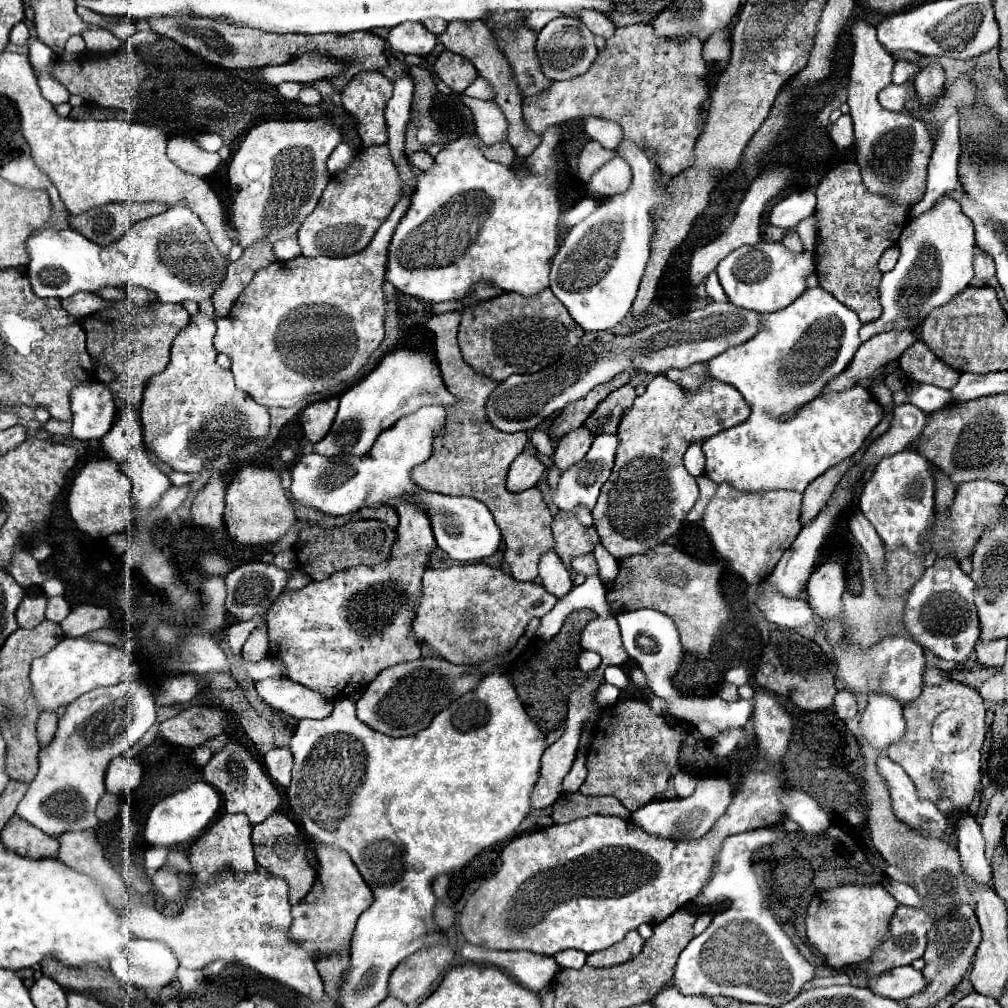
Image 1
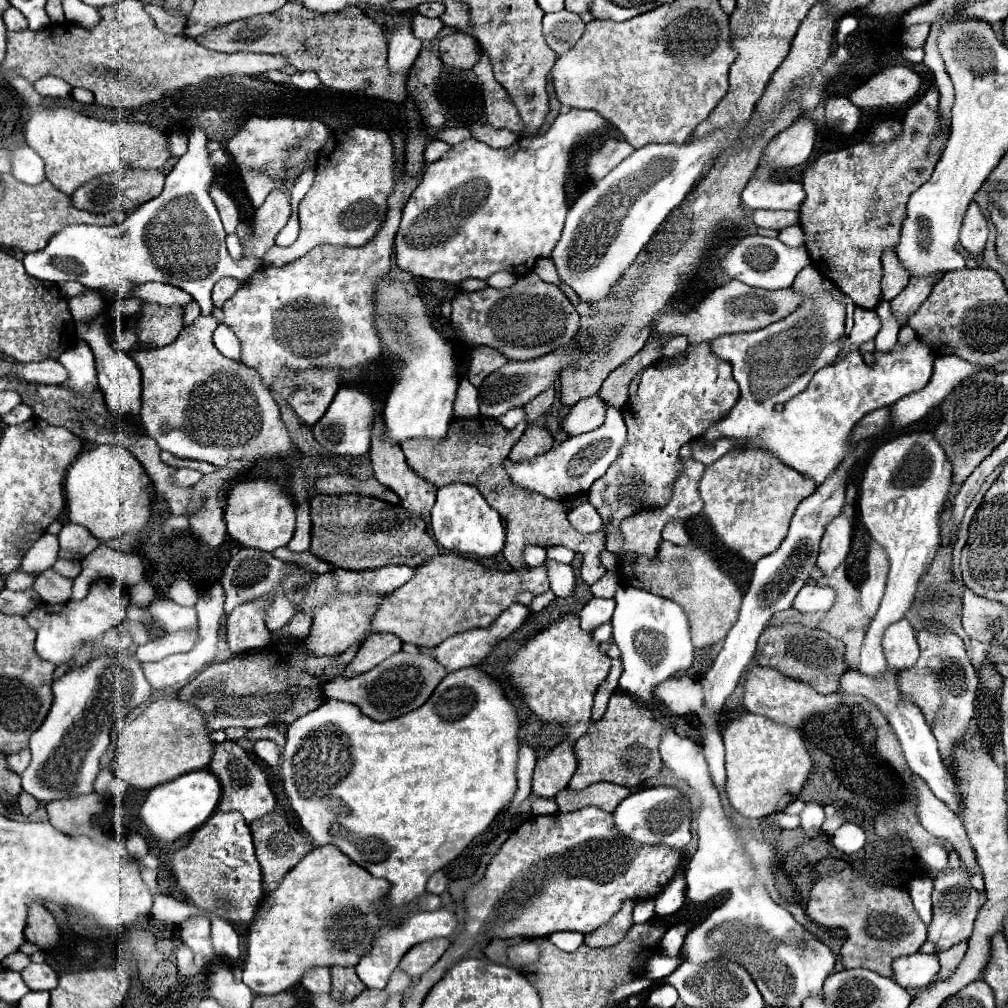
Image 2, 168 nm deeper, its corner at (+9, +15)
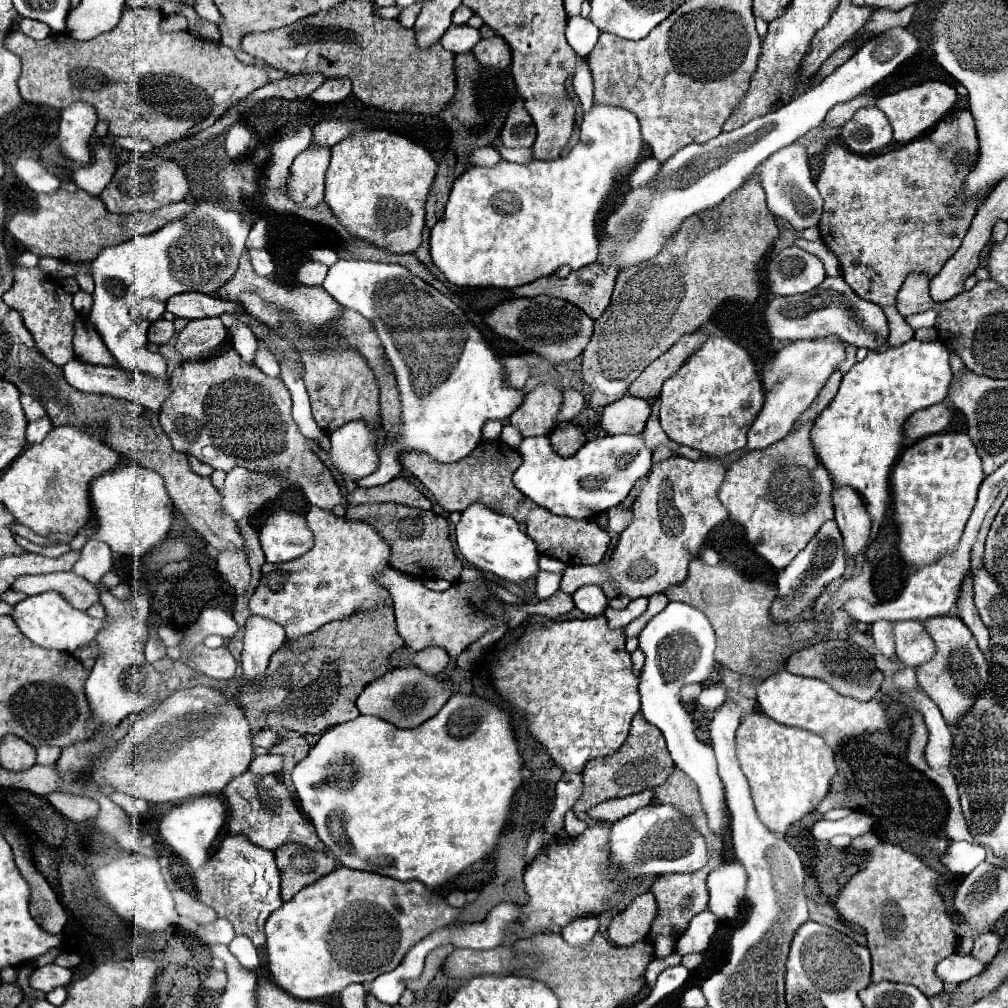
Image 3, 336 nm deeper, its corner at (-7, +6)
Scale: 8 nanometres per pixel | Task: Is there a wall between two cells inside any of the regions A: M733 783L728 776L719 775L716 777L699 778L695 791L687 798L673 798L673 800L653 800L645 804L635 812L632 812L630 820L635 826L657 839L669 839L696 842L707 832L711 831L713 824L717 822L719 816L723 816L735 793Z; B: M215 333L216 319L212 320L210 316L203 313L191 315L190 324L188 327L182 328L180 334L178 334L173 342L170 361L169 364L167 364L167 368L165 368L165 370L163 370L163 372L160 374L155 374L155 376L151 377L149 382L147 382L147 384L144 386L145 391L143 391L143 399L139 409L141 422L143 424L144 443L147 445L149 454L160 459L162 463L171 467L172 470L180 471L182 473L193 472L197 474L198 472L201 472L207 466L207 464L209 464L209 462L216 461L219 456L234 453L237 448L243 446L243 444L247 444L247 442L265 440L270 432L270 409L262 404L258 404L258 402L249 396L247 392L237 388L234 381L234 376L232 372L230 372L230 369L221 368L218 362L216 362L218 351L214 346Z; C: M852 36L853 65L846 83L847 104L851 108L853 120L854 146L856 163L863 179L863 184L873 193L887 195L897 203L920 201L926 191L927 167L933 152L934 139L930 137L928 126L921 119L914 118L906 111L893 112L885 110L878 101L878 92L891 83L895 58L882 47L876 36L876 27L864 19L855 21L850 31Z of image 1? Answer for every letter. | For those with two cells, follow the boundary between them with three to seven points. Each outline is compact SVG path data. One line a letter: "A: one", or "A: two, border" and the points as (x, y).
A: one
B: one
C: one

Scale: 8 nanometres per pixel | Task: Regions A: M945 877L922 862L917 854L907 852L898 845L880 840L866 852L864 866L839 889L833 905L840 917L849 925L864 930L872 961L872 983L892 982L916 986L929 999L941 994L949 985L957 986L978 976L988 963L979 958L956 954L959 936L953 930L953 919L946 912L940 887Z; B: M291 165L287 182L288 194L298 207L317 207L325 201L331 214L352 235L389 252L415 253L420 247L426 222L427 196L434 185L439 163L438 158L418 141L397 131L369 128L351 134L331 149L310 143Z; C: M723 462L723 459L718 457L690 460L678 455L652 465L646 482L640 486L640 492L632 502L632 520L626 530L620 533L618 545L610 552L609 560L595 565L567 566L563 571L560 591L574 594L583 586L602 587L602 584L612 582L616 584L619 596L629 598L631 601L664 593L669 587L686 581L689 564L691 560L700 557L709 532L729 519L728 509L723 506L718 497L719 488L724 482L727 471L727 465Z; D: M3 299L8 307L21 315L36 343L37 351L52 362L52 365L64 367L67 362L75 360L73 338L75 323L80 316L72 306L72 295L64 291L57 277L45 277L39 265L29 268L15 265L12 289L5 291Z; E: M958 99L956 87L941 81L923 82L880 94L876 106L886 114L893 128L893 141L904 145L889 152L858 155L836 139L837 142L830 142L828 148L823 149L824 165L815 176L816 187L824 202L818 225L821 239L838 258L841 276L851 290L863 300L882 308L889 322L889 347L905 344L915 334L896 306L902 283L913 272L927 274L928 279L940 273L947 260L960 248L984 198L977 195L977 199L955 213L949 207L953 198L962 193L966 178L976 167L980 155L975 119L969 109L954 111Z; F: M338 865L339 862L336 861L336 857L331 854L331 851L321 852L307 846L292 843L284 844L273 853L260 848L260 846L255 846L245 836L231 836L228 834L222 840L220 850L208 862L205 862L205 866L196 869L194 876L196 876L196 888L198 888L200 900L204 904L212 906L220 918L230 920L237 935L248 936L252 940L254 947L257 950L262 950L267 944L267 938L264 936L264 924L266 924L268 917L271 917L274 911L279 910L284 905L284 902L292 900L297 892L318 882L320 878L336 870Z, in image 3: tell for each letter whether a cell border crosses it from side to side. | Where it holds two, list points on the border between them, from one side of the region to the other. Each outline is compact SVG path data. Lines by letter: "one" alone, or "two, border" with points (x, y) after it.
A: two, border (955, 953), (946, 956), (935, 967), (935, 973), (945, 986)
B: two, border (331, 149), (330, 161), (324, 177), (324, 200)
C: one
D: one
E: two, border (953, 110), (924, 135), (904, 143)
F: two, border (273, 853), (275, 866), (280, 876), (280, 897), (284, 901)

